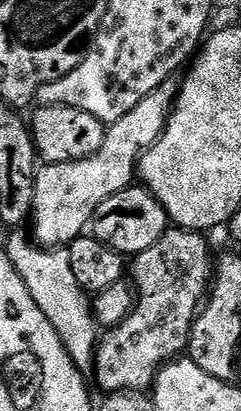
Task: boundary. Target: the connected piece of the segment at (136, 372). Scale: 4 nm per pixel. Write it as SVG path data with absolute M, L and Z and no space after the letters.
M170 227L162 235L162 239L158 239L158 243L154 243L154 247L150 247L146 251L135 254L130 261L130 281L134 286L138 300L135 309L121 323L118 327L107 330L99 338L99 344L96 346L95 351L95 370L94 378L96 377L96 385L101 389L101 394L107 395L110 393L144 393L145 391L151 390L156 384L156 377L160 373L161 369L170 361L177 360L187 350L188 340L192 334L192 328L196 322L196 315L200 312L208 295L209 288L214 280L214 256L212 257L212 249L208 246L208 241L203 232L193 231L190 229L181 229L179 227Z

